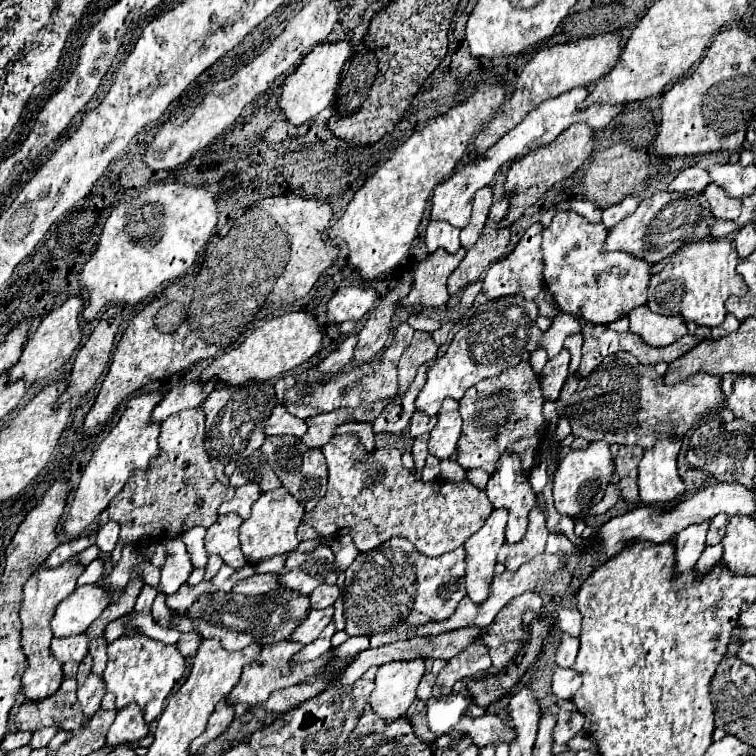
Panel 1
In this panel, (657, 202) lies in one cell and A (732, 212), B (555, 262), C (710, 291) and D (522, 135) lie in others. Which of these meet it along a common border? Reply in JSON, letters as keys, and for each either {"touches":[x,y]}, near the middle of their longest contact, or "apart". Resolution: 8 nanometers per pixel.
{"A":{"touches":[709,204]},"B":{"touches":[624,251]},"C":{"touches":[690,244]},"D":"apart"}

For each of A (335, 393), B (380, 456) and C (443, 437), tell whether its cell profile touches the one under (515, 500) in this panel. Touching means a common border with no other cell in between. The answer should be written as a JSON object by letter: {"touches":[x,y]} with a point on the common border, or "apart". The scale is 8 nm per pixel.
{"A":"apart","B":{"touches":[488,499]},"C":"apart"}

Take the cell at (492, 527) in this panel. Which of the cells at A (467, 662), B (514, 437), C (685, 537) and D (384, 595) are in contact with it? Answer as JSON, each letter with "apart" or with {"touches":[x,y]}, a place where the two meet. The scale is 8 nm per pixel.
{"A":"apart","B":"apart","C":"apart","D":{"touches":[464,562]}}

